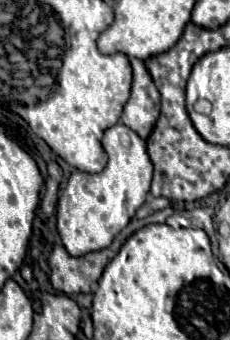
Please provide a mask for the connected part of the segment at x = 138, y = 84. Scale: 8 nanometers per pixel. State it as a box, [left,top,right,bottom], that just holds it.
[121,57,161,139]

